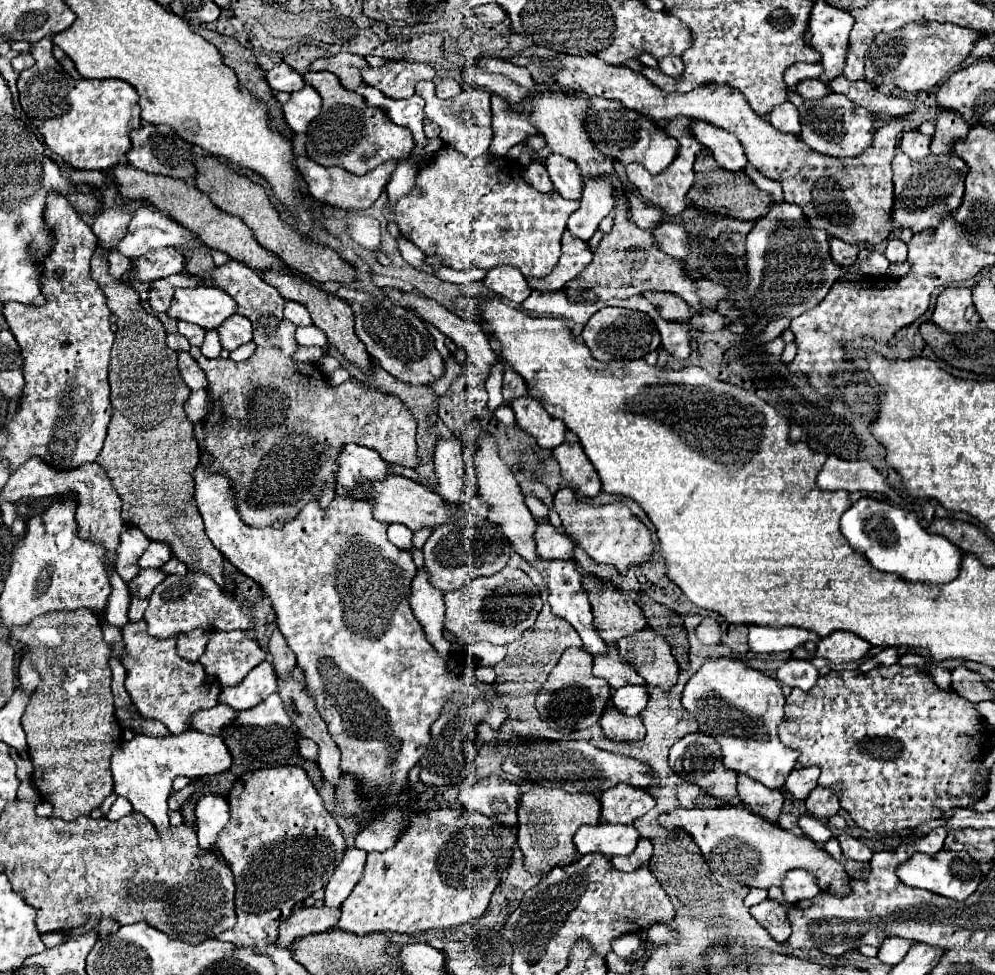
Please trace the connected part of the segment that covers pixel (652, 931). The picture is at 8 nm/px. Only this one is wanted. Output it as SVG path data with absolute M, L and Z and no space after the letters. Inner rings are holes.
M662 923L652 925L652 927L648 929L648 933L646 933L646 939L648 939L650 943L654 943L654 945L670 943L674 937L676 937L676 935L670 931L670 927L668 927L668 925L662 925Z

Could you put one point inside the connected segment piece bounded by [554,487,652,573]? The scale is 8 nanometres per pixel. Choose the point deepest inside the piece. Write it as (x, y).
(611, 534)

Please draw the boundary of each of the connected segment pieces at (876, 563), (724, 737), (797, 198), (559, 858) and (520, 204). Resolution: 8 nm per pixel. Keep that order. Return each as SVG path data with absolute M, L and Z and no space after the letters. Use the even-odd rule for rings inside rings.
M860 497L840 519L842 535L854 549L864 553L872 567L902 575L906 581L922 583L948 583L958 575L960 549L954 547L946 537L930 535L918 521L914 511L894 509L872 497Z
M706 659L702 667L688 679L682 691L682 705L694 719L698 721L698 727L702 733L712 735L714 741L722 749L722 761L728 769L734 769L736 773L746 773L752 779L764 783L770 789L780 789L786 781L786 775L794 769L794 763L798 759L798 751L786 747L778 737L778 725L786 719L784 717L784 695L780 689L780 683L762 671L756 671L748 667L746 663L738 659Z
M538 45L524 49L520 55L510 57L510 61L526 67L538 83L556 83L572 91L582 91L588 97L618 99L624 107L654 121L670 121L678 115L686 115L734 133L740 139L748 161L766 177L778 179L784 187L784 199L798 203L810 225L828 231L832 237L846 243L874 247L892 231L892 159L896 155L896 137L904 129L902 119L892 119L882 125L874 133L872 145L862 155L838 159L816 153L806 147L798 135L786 135L772 127L766 117L754 113L744 95L734 87L718 87L718 83L710 83L710 87L698 87L688 93L664 93L642 73L632 71L630 67L610 67L594 55L582 57L556 53Z
M530 785L526 793L520 795L520 807L518 807L518 847L524 853L524 863L530 873L548 873L552 867L568 865L574 861L576 847L572 843L572 837L576 829L584 823L596 825L600 821L600 801L590 793L566 793L562 789L546 789L540 785Z
M444 145L444 147L436 153L436 159L428 161L426 165L422 165L422 167L418 169L418 173L416 173L416 183L414 183L412 191L410 191L408 195L404 195L402 199L398 199L394 205L390 205L390 203L384 205L384 209L382 209L382 211L384 211L384 217L386 217L388 221L396 223L398 229L400 229L400 233L402 233L402 231L410 231L410 241L412 241L416 247L420 247L428 257L440 257L440 261L442 261L444 265L452 267L452 269L480 267L480 269L486 269L486 271L488 271L488 269L498 267L498 265L514 265L514 267L520 269L520 273L522 273L526 279L530 279L530 277L544 277L544 275L548 275L548 273L554 269L554 265L556 265L558 259L560 259L560 235L562 235L562 231L566 229L566 219L568 219L568 215L570 215L572 211L576 211L580 203L578 203L578 201L570 201L570 199L562 199L562 195L558 195L558 193L540 193L540 191L536 191L530 183L524 181L522 171L516 171L514 177L508 177L506 181L502 181L500 175L504 175L504 169L502 169L500 165L506 165L506 163L504 163L504 159L502 159L502 161L496 161L496 163L494 163L494 161L496 161L496 159L494 159L492 155L482 155L482 157L478 157L478 159L468 159L468 157L462 155L456 147Z

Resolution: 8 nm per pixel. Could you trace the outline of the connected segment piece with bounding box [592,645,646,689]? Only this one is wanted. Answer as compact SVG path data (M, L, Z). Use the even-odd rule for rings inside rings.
M608 645L608 651L602 655L594 655L594 667L592 667L596 677L602 677L608 681L612 689L624 687L624 685L638 685L646 683L634 669L632 665L622 659L618 649L614 645Z

